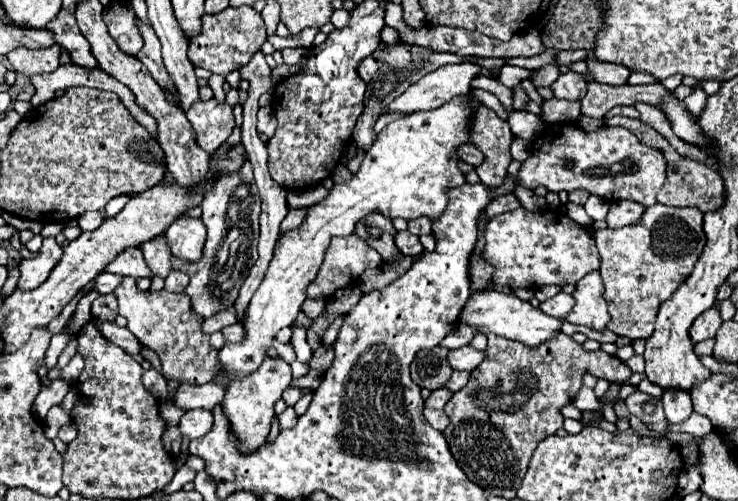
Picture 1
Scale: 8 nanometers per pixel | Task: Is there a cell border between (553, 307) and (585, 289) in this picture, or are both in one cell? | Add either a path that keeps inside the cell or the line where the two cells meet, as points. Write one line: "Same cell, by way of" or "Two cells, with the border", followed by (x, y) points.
Two cells, with the border (566, 319), (566, 316), (573, 310), (574, 299), (572, 294)

